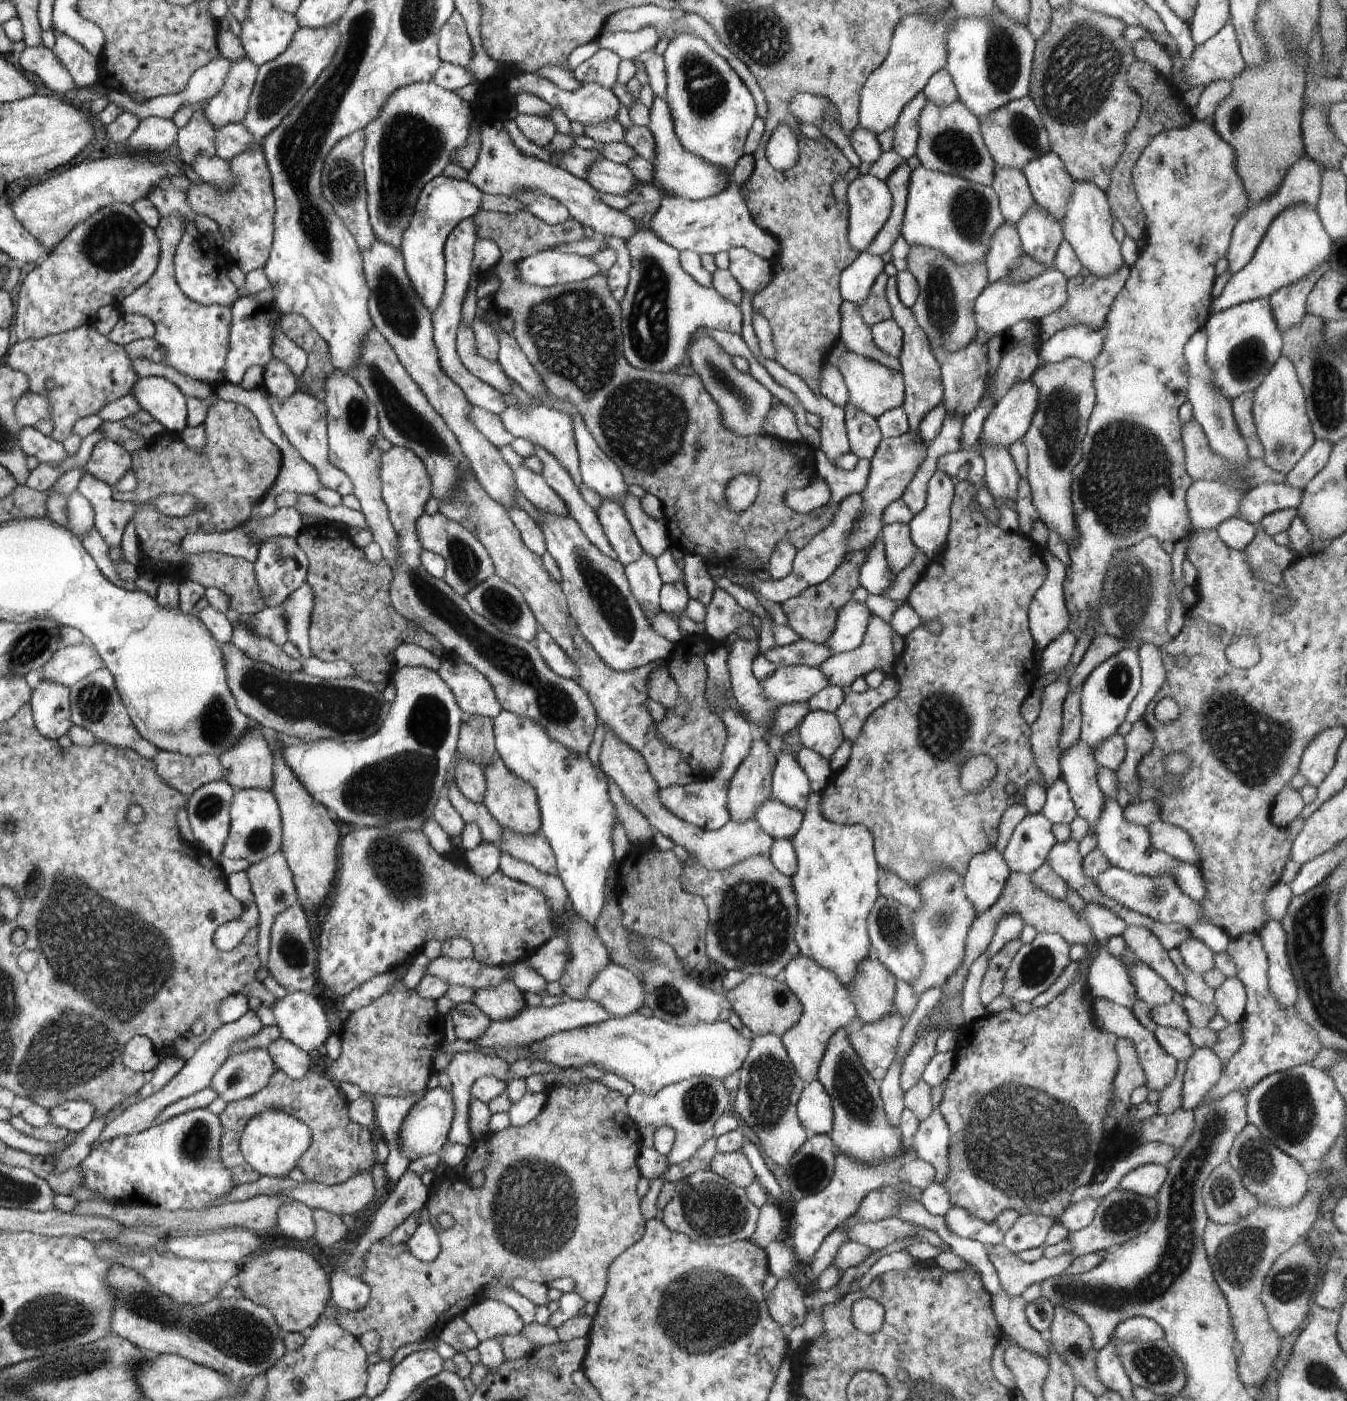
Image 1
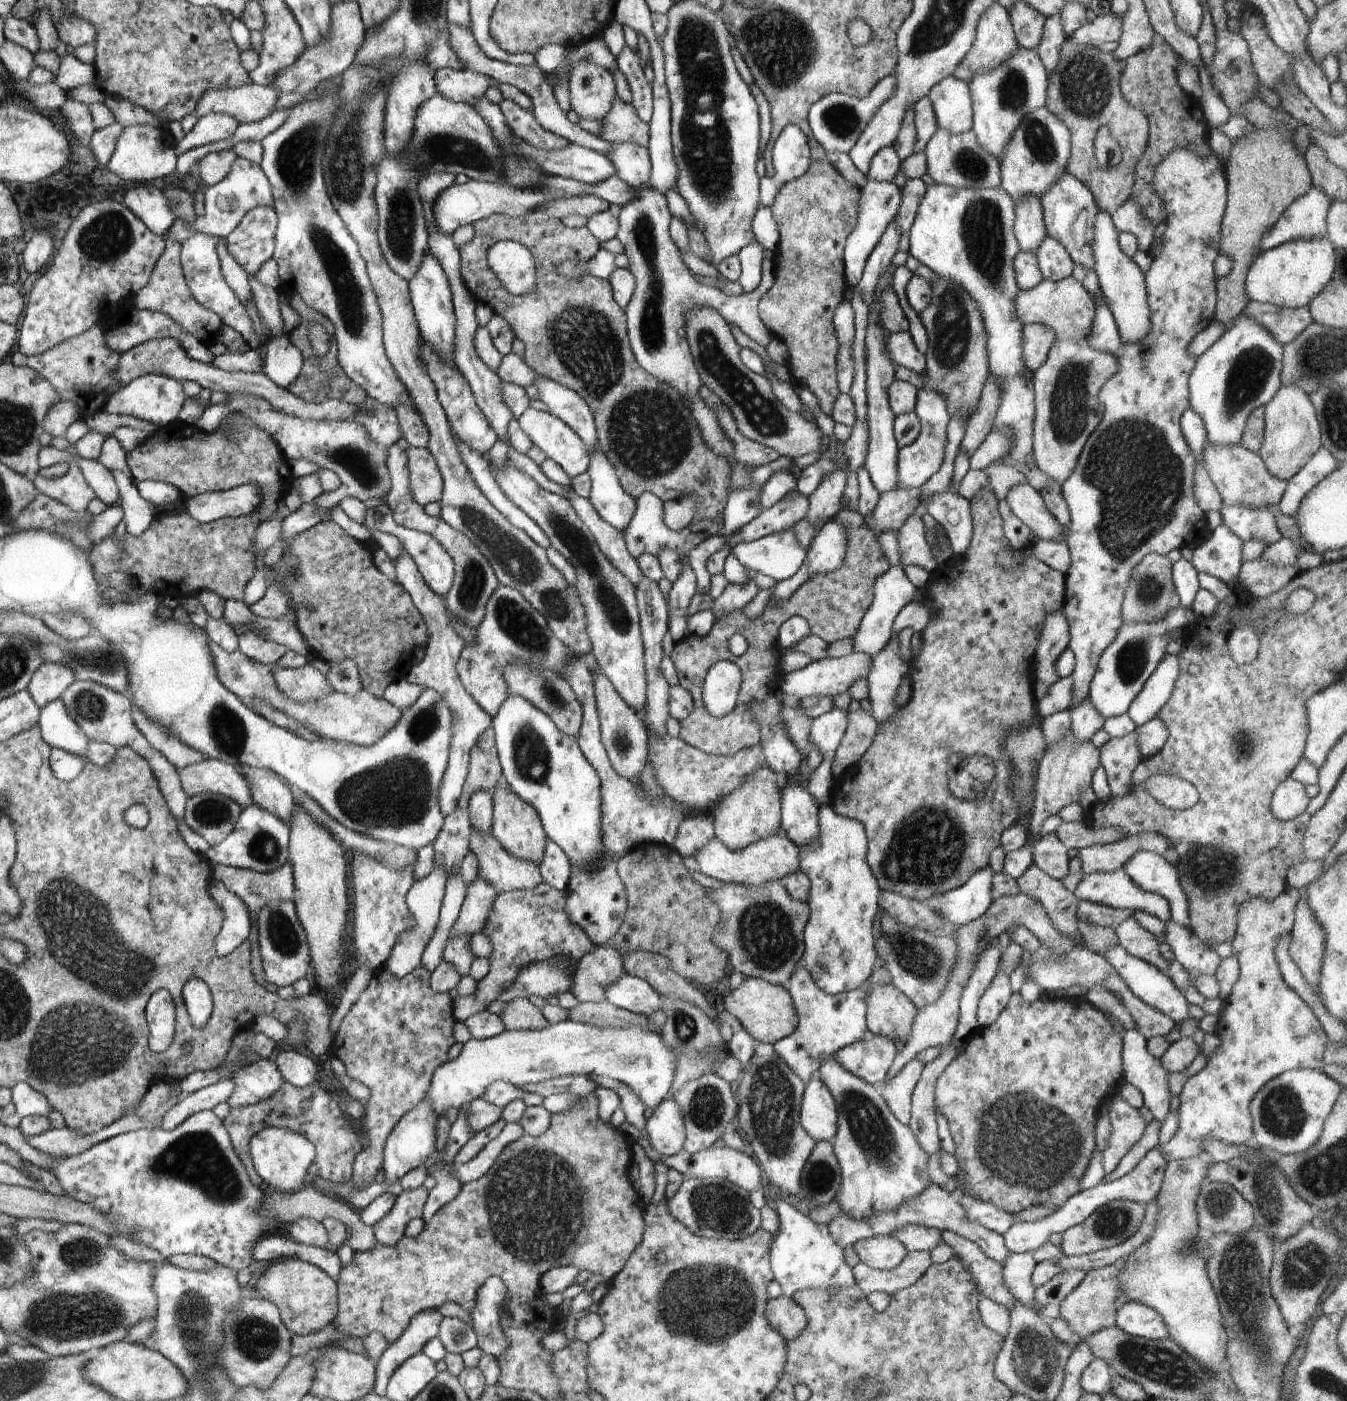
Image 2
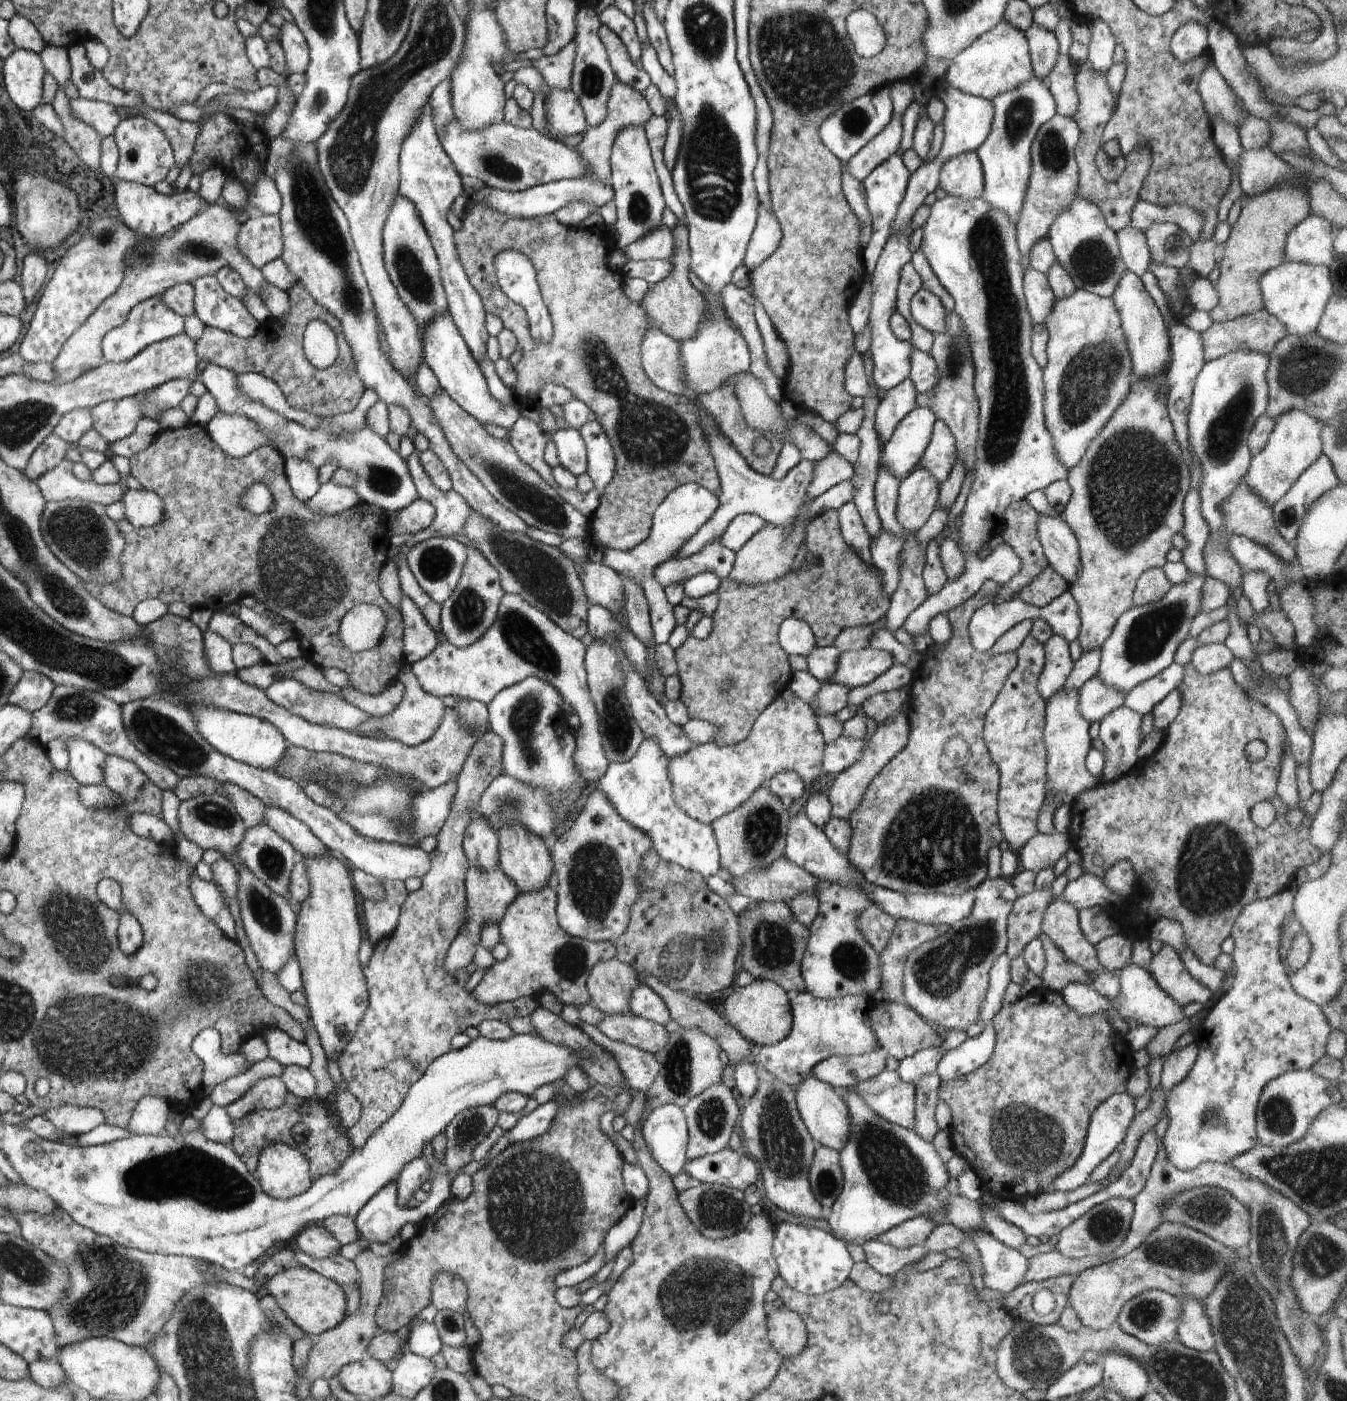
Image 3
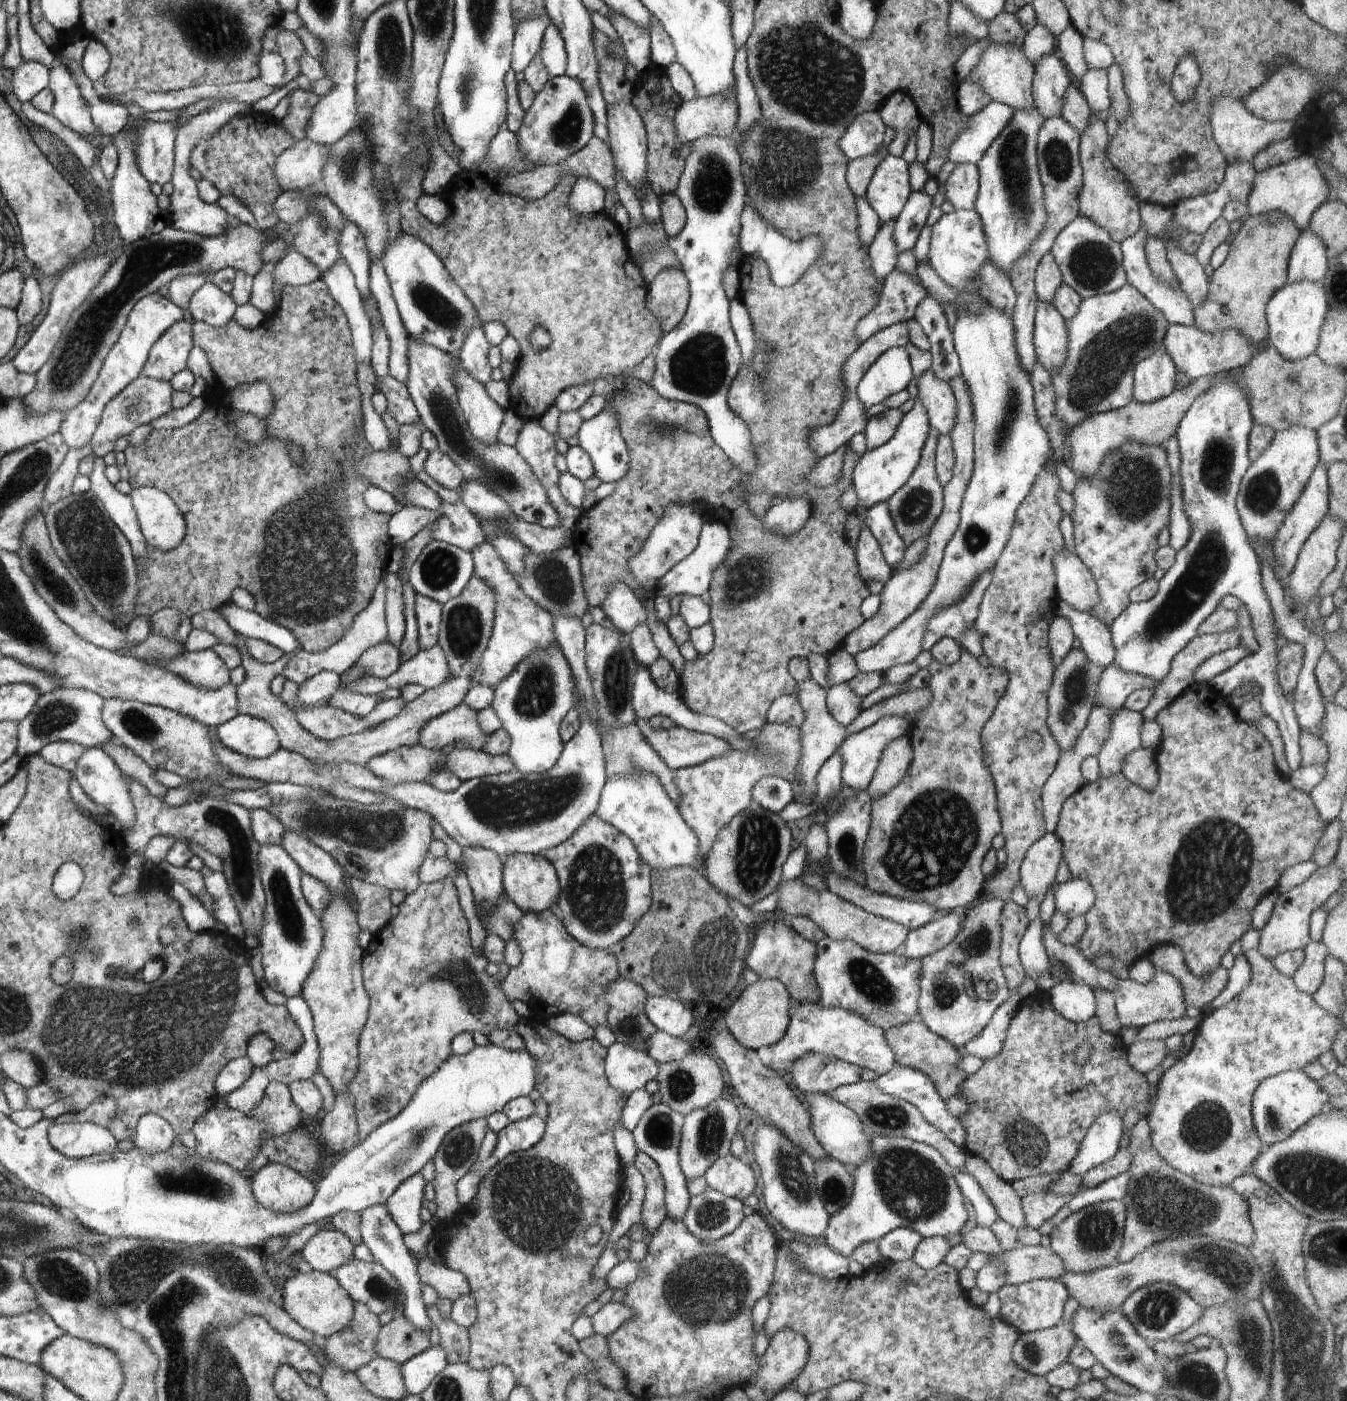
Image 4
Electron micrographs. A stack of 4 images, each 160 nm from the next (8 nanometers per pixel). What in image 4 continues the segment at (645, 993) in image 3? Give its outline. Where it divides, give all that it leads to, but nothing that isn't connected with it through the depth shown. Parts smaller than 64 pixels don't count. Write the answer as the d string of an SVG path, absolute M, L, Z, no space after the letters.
M647 995L644 1010L657 1030L675 1038L682 1039L696 1022L692 1012L680 1000Z

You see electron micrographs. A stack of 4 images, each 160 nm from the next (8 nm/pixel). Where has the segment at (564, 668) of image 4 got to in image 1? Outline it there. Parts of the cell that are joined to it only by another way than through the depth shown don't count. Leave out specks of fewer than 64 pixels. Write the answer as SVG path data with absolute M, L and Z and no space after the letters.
M502 710L493 719L493 732L497 754L502 758L506 768L512 770L514 776L528 782L536 792L541 816L540 831L546 836L552 848L558 877L562 880L569 901L575 912L582 914L582 918L590 926L594 926L606 901L608 870L616 862L614 848L612 848L612 828L616 822L617 811L609 796L607 775L600 768L596 768L587 755L578 756L574 752L570 754L570 750L566 750L562 744L550 740L546 730L530 718Z

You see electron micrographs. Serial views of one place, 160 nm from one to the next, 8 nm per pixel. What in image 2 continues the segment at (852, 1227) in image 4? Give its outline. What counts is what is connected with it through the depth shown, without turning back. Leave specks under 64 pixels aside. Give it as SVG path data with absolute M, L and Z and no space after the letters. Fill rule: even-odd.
M834 1056L819 1071L837 1108L837 1132L831 1144L841 1171L842 1190L837 1200L842 1213L862 1220L896 1210L906 1200L918 1198L932 1185L926 1174L929 1156L920 1148L909 1126L898 1122L877 1086L844 1070ZM1010 1253L1010 1256L1001 1264L1002 1282L1006 1284L1006 1288L1014 1294L1016 1301L1022 1306L1034 1310L1035 1288L1030 1282L1034 1268L1037 1263L1031 1253Z

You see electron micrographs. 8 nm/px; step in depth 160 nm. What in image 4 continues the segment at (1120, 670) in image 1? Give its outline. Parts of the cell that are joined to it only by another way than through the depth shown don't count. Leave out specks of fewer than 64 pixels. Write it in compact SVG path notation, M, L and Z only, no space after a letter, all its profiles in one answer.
M1234 369L1216 374L1212 380L1212 386L1208 386L1208 390L1202 392L1188 408L1176 432L1180 458L1182 458L1180 474L1182 474L1182 486L1184 486L1182 490L1184 512L1192 528L1186 548L1177 551L1175 564L1158 581L1157 594L1151 600L1131 603L1108 627L1108 630L1116 650L1114 664L1120 670L1140 674L1140 676L1152 678L1154 682L1162 683L1170 672L1174 656L1197 636L1198 628L1220 607L1220 600L1229 595L1238 598L1242 605L1246 606L1246 610L1252 614L1254 636L1260 648L1252 656L1246 656L1242 662L1238 662L1237 666L1212 678L1207 685L1216 690L1218 694L1228 697L1232 690L1236 690L1236 686L1248 680L1258 682L1262 688L1258 697L1260 706L1265 716L1278 726L1282 740L1284 740L1286 761L1291 772L1296 772L1302 768L1302 754L1300 754L1299 746L1301 727L1294 716L1292 701L1283 695L1277 678L1279 633L1275 624L1273 597L1272 593L1267 592L1262 585L1262 566L1260 566L1259 557L1246 536L1236 509L1242 478L1251 466L1248 456L1248 440L1255 423L1252 418L1252 406L1250 406L1250 392L1242 388L1242 382L1238 382L1234 374L1236 374Z

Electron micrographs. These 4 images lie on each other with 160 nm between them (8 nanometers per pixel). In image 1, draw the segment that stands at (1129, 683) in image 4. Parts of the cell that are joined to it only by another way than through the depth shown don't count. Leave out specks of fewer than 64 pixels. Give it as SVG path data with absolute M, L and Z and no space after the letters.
M1080 739L1078 742L1074 742L1074 746L1070 750L1064 752L1064 756L1061 756L1059 762L1061 765L1061 776L1064 776L1064 780L1066 780L1068 788L1070 788L1070 797L1076 807L1078 817L1082 818L1088 824L1088 828L1090 828L1088 836L1084 840L1080 840L1079 843L1079 852L1084 858L1098 846L1096 834L1094 834L1094 824L1100 818L1102 808L1104 808L1104 800L1106 800L1105 795L1099 788L1097 777L1099 765L1094 759L1094 752L1090 752L1090 748L1086 744L1082 744L1082 740Z

